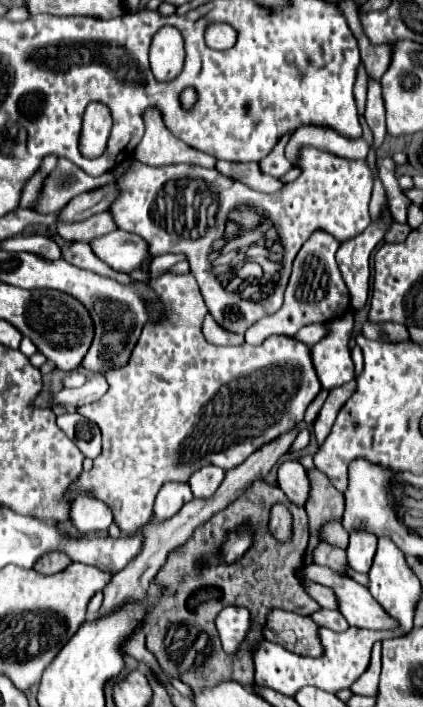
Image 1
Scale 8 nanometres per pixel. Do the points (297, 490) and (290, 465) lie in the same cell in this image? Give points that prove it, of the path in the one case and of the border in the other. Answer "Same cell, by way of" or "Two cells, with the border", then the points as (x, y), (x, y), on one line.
Same cell, by way of (300, 487)

